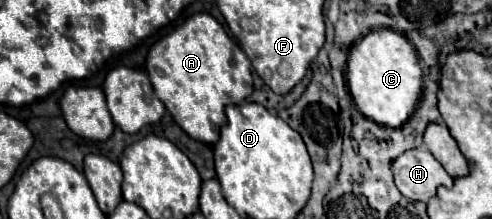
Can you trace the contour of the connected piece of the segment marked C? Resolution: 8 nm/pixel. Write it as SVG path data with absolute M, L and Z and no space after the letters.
M377 29L367 33L349 51L347 87L357 109L377 125L399 127L417 107L423 87L423 71L419 57L409 41L393 29Z

